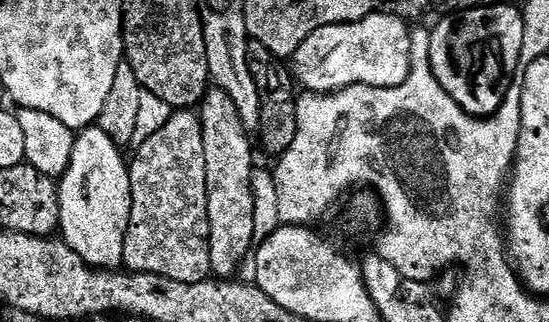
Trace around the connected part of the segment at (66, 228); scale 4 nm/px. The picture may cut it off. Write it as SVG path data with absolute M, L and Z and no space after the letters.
M91 125L77 132L72 161L58 183L60 201L60 238L67 243L90 267L118 269L123 266L124 241L132 213L132 189L130 188L130 168L124 158L123 148L113 143L111 137L97 125Z

